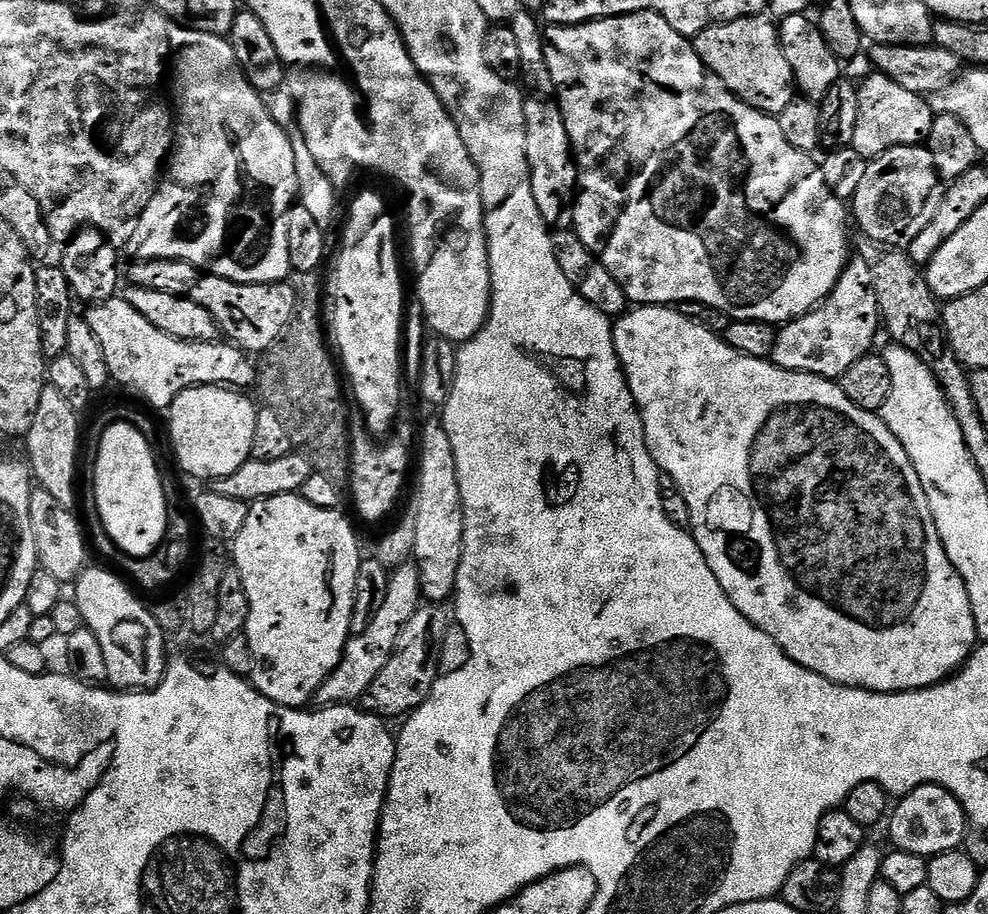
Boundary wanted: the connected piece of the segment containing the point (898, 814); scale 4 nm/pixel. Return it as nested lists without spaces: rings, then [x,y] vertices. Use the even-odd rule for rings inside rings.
[[[924,784],[895,801],[886,821],[893,849],[931,858],[943,852],[954,852],[969,835],[968,815],[958,798],[941,784]]]

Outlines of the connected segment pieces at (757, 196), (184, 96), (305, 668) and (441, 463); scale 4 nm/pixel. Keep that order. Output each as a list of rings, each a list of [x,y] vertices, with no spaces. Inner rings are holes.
[[[635,12],[634,14],[626,14],[625,16],[611,16],[605,20],[591,20],[585,24],[554,24],[544,28],[544,49],[546,50],[546,66],[550,66],[550,78],[554,78],[554,86],[556,87],[554,99],[560,105],[562,110],[562,118],[566,122],[566,134],[570,134],[570,142],[572,143],[572,154],[576,157],[576,174],[578,177],[578,191],[576,193],[576,210],[574,231],[578,234],[578,238],[591,252],[596,255],[596,259],[600,261],[602,266],[606,266],[606,270],[610,270],[610,274],[614,274],[614,278],[624,288],[626,298],[636,306],[683,306],[685,304],[705,304],[711,308],[722,310],[727,316],[731,316],[733,320],[762,320],[766,324],[773,326],[783,326],[789,320],[796,320],[799,316],[804,316],[811,312],[817,304],[823,304],[828,299],[829,294],[834,290],[834,286],[838,282],[838,278],[844,272],[844,265],[850,259],[850,251],[848,252],[848,224],[850,228],[850,212],[846,207],[845,201],[839,200],[830,190],[830,186],[826,186],[826,178],[824,177],[824,169],[819,163],[816,164],[811,155],[802,150],[794,150],[794,146],[790,146],[790,142],[786,142],[786,138],[782,135],[782,126],[779,119],[775,115],[767,112],[759,112],[757,108],[751,108],[744,100],[740,100],[728,89],[721,80],[716,77],[702,62],[702,58],[698,58],[695,43],[689,37],[678,34],[678,30],[674,30],[674,26],[670,26],[670,22],[666,22],[666,18],[662,18],[657,12]]]
[[[173,23],[170,30],[170,46],[174,53],[174,76],[176,72],[176,100],[174,96],[174,143],[170,159],[166,164],[166,171],[157,187],[154,198],[150,198],[150,206],[142,214],[138,222],[138,230],[134,230],[134,238],[130,245],[130,252],[136,260],[181,260],[202,268],[206,272],[213,272],[227,280],[239,284],[279,284],[287,281],[293,275],[290,262],[290,226],[288,212],[297,203],[300,187],[298,174],[292,168],[294,162],[294,146],[290,146],[290,138],[270,118],[270,110],[266,110],[264,97],[242,74],[238,62],[234,58],[231,39],[199,32],[193,28],[186,28],[182,24]]]
[[[295,492],[262,498],[248,505],[246,523],[238,538],[230,544],[231,563],[242,578],[242,586],[250,602],[246,629],[250,650],[262,672],[264,668],[268,675],[268,680],[255,681],[256,689],[274,703],[287,708],[303,709],[313,703],[316,691],[338,666],[344,656],[344,647],[353,635],[354,594],[362,544],[360,548],[351,522],[342,513],[335,508],[322,510],[318,506],[310,506],[304,496]]]
[[[436,422],[436,424],[428,424],[424,428],[424,437],[420,440],[420,456],[418,452],[418,464],[420,460],[420,477],[416,480],[416,501],[414,507],[416,510],[416,517],[418,518],[418,542],[416,543],[416,555],[414,562],[420,570],[420,590],[425,601],[433,604],[443,605],[445,602],[453,599],[456,591],[456,583],[458,582],[458,570],[462,562],[462,554],[464,553],[464,503],[462,502],[462,494],[460,493],[460,483],[458,482],[458,466],[454,458],[454,450],[450,446],[450,438],[446,434],[443,423]]]

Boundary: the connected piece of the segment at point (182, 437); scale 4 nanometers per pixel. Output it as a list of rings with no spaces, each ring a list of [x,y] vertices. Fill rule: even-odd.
[[[204,384],[200,388],[187,388],[174,398],[172,407],[167,409],[168,432],[172,435],[172,448],[176,451],[176,460],[180,468],[188,476],[197,476],[200,480],[211,482],[234,474],[238,466],[249,460],[254,442],[257,405],[247,400],[245,393],[214,384]]]

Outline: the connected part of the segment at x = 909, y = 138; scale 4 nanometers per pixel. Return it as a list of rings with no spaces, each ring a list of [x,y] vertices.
[[[873,74],[869,80],[863,81],[859,89],[858,126],[854,126],[854,142],[851,147],[862,154],[865,160],[870,161],[898,146],[923,145],[930,138],[934,113],[925,97],[879,74]]]

